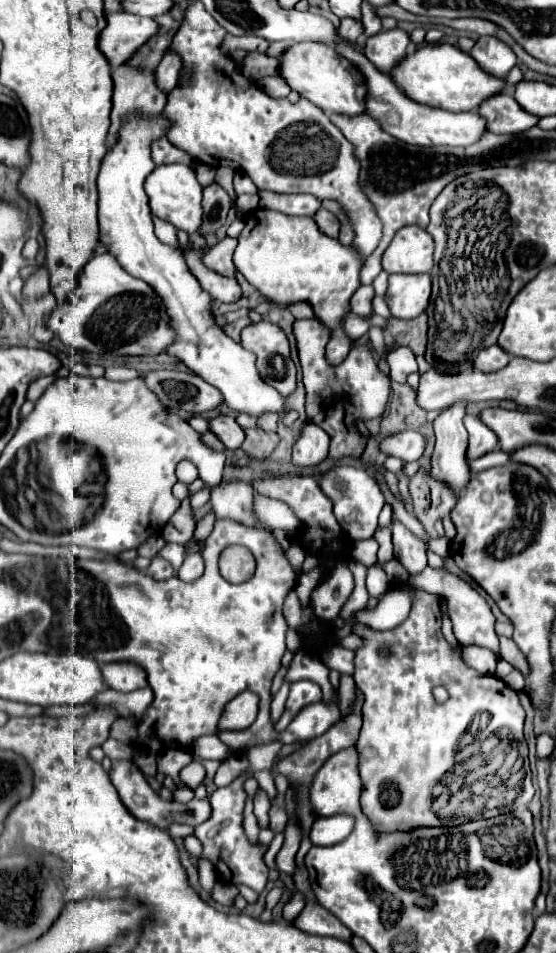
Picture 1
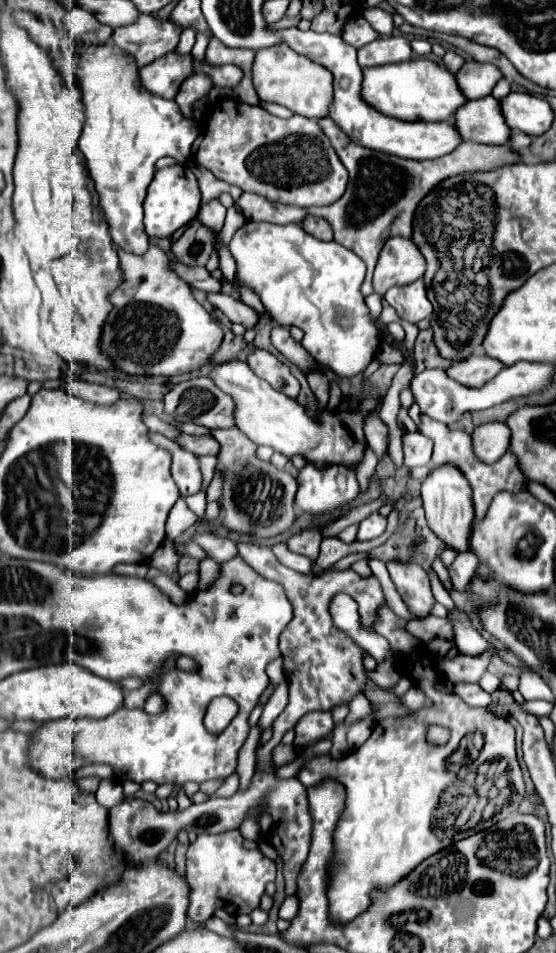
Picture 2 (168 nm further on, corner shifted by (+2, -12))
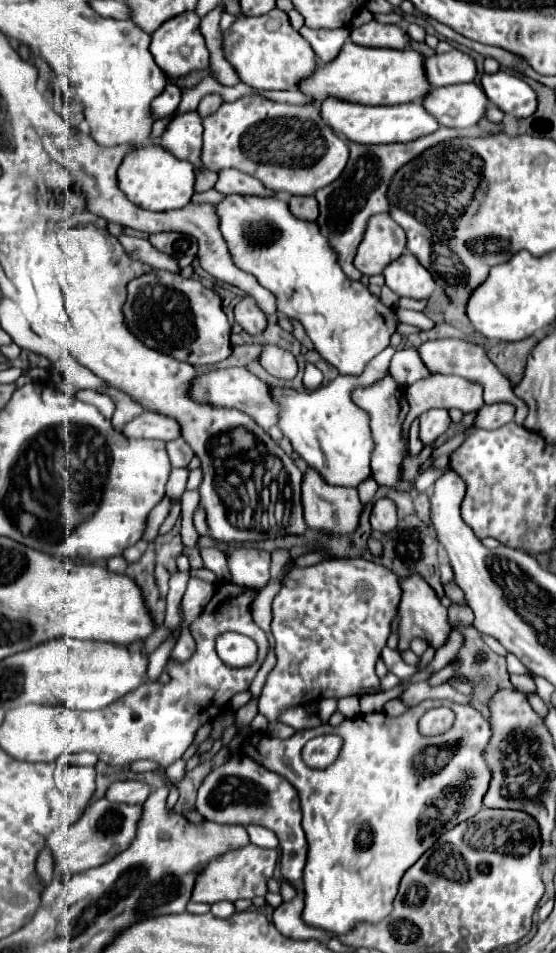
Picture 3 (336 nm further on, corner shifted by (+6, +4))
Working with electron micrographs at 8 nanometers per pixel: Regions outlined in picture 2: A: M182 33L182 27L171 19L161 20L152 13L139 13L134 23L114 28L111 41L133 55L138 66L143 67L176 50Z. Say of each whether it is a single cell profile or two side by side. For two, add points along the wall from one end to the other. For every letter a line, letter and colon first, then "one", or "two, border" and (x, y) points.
A: one

